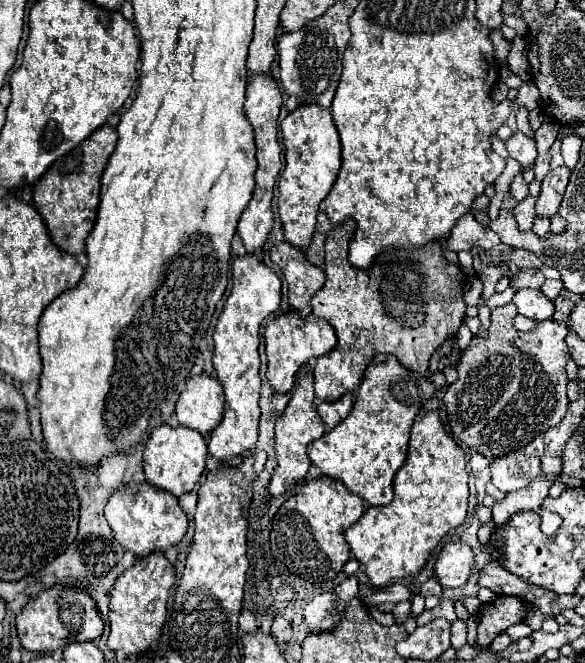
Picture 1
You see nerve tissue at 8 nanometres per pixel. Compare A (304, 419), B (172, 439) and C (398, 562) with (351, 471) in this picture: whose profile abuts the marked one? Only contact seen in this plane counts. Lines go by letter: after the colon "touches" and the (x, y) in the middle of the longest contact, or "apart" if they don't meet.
A: touches (309, 445)
B: apart
C: touches (401, 465)

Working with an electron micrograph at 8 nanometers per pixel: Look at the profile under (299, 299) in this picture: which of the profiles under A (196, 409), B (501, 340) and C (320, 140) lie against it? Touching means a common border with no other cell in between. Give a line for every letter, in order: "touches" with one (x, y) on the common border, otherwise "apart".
A: apart
B: apart
C: touches (293, 245)

